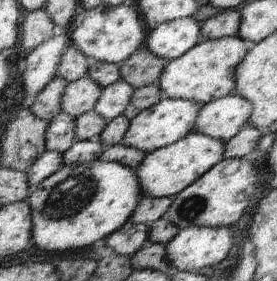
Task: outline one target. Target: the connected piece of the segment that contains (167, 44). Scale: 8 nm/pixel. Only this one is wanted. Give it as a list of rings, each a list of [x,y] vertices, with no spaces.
[[[192,17],[162,23],[149,28],[144,44],[152,54],[171,61],[207,40],[200,27]]]

